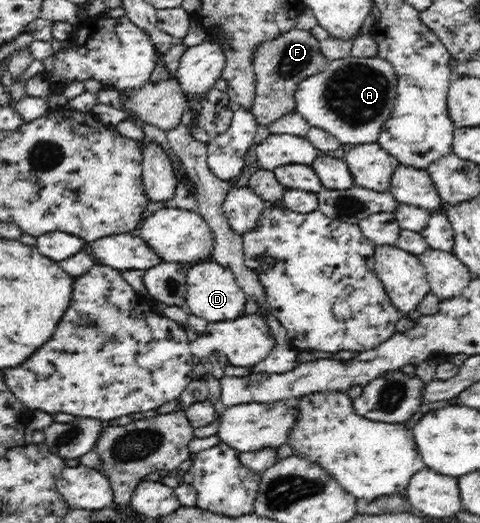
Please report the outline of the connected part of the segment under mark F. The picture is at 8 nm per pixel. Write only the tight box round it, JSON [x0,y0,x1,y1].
[248,29,328,125]

